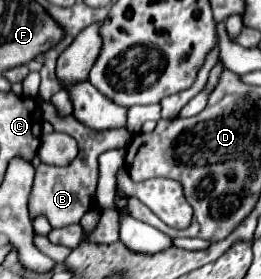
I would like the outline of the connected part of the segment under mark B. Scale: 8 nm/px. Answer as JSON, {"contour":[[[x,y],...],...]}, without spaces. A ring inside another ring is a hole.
{"contour":[[[49,101],[41,105],[45,121],[49,121],[55,131],[71,135],[79,143],[79,153],[77,157],[63,167],[57,165],[47,165],[41,163],[35,171],[35,183],[29,195],[29,217],[37,219],[39,215],[47,217],[51,227],[67,227],[73,223],[79,223],[81,217],[95,207],[95,197],[97,197],[97,181],[99,181],[99,155],[109,149],[119,149],[127,147],[127,131],[125,129],[115,129],[115,131],[93,131],[87,129],[83,123],[75,121],[73,115],[69,117],[57,117],[55,109]]]}

